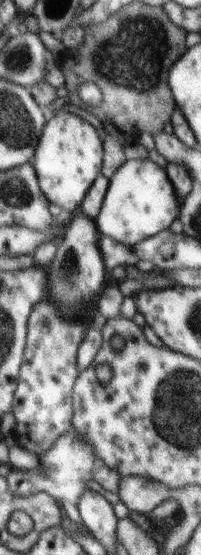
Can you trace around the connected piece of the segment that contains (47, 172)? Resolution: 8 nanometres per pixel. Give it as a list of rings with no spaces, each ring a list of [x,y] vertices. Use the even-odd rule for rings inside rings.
[[[58,113],[45,124],[30,163],[49,203],[73,213],[81,206],[93,181],[101,173],[103,141],[96,129],[80,116]]]

